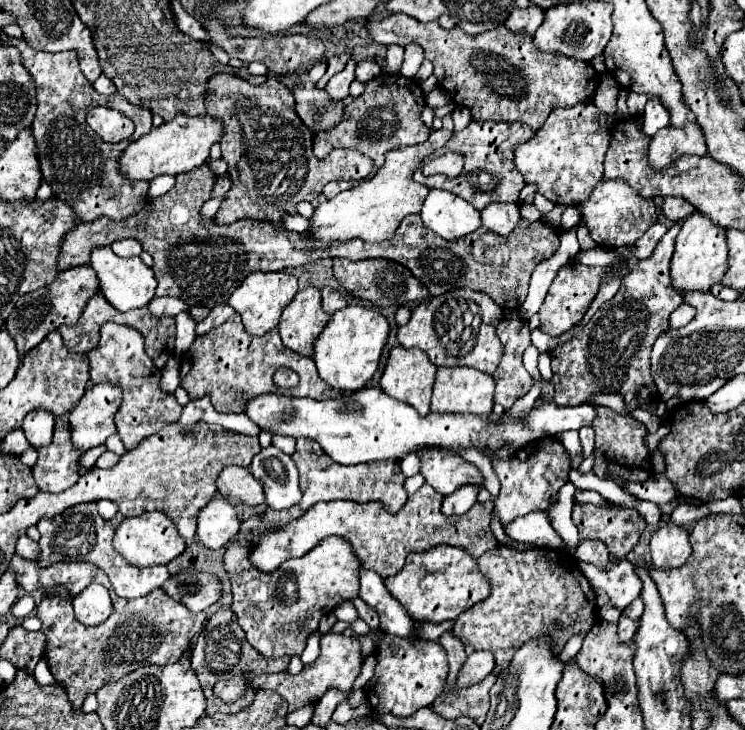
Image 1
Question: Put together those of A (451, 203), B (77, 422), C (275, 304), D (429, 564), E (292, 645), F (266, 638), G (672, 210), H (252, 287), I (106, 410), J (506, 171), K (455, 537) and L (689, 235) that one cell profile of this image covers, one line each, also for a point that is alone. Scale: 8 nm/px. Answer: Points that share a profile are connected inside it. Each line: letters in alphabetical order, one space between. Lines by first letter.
A
B I
C H
D
E F
G
J
K
L

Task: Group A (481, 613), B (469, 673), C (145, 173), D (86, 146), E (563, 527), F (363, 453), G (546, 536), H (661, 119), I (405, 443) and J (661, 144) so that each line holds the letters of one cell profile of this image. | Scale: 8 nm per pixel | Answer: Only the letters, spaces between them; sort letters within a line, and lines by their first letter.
A
B
C
D
E
F I
G
H
J

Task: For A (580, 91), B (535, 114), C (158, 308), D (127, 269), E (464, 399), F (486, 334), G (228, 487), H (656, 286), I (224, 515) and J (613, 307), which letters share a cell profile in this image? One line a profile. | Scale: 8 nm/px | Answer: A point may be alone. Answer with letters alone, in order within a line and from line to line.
A B
C
D
E
F
G
H J
I

